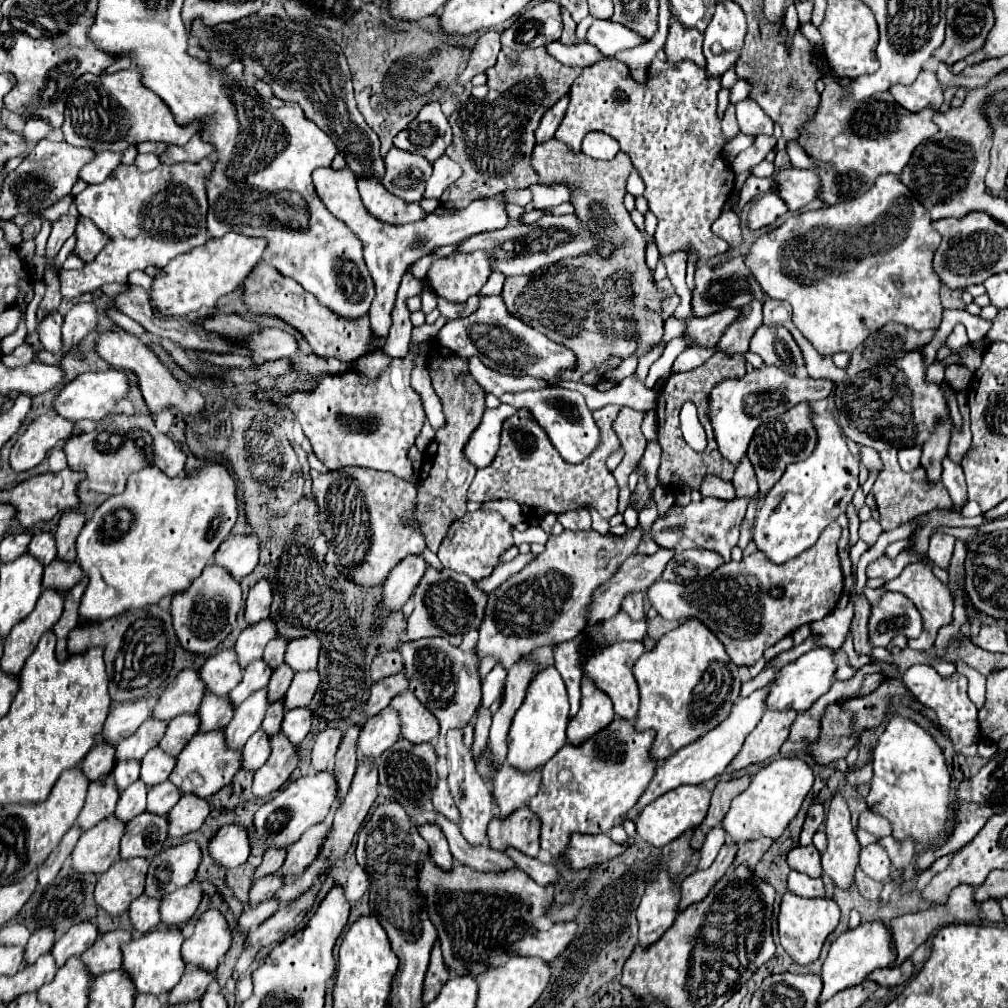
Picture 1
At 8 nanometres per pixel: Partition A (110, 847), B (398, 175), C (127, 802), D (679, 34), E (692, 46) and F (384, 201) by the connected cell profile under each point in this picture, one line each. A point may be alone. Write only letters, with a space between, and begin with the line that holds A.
A
B
C
D E
F

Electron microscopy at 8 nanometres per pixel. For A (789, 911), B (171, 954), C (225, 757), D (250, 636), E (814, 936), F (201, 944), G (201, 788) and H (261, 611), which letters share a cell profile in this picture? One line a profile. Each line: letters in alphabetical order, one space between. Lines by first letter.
A E
B
C G
D
F
H

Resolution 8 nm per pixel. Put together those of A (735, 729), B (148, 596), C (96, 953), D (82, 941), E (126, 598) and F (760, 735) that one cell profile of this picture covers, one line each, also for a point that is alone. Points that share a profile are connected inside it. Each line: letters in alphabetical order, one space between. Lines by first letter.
A
B E
C
D
F

